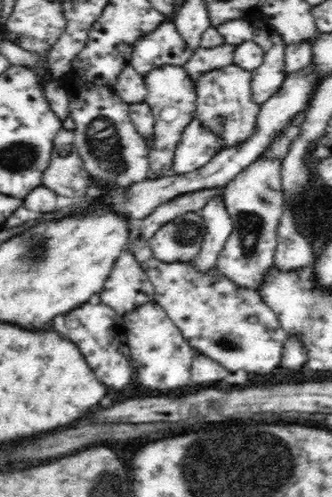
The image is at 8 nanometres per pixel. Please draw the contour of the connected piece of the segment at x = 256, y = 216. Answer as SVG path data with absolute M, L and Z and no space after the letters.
M257 158L223 187L222 199L231 216L233 229L215 266L239 287L258 291L264 282L264 273L274 264L277 228L285 205L281 168L282 160Z

